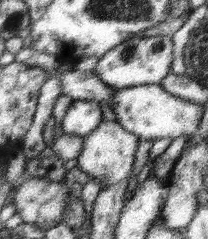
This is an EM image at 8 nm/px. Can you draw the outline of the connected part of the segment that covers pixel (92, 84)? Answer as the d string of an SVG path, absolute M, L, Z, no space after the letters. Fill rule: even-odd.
M71 69L63 73L62 94L78 100L91 100L96 103L112 104L115 88L107 86L91 71Z

